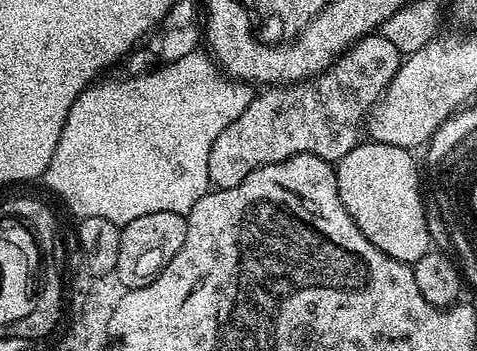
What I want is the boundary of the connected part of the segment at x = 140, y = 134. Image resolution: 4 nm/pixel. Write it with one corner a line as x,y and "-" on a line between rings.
205,50
184,55
178,61
162,63
160,67
154,72
133,76
130,80
123,81
122,84
98,83
96,86
90,86
71,106
71,110
67,114
67,122
63,126
63,134
59,134
55,154
45,171
43,183
55,195
61,196
62,202
74,212
74,217
107,218
107,222
120,226
135,218
143,218
143,214
159,214
160,212
188,214
191,206
195,206
195,202
199,202
199,198
203,198
206,192
210,191
207,158
211,154
211,146
215,146
215,138
219,138
219,134
223,134
223,130
227,130
227,126
231,126
231,122
235,122
235,118
239,118
239,114
243,114
243,110
247,110
247,106
253,101
255,95
254,85
249,82
234,82
230,77
224,75
215,63
214,57

